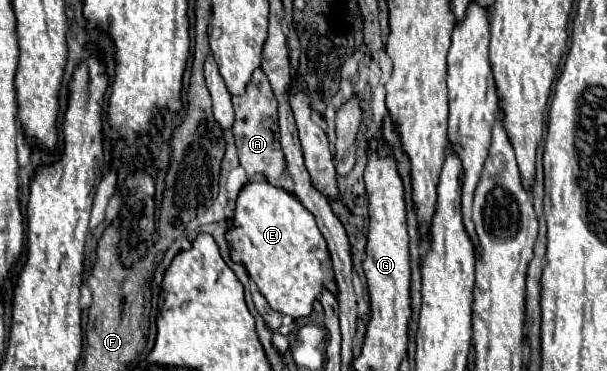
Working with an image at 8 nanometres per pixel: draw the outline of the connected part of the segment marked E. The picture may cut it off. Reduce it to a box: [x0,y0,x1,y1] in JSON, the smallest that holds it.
[227,183,337,319]

